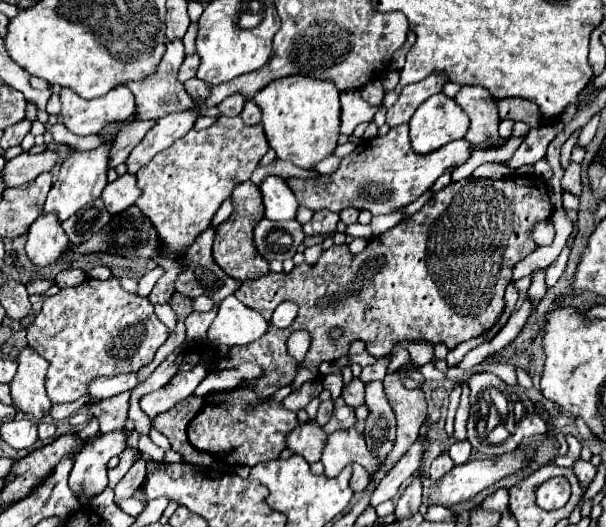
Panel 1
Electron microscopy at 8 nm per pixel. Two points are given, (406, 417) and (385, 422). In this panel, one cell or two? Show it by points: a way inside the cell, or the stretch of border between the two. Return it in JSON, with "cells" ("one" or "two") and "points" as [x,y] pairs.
{"cells":"two","points":[[382,381],[385,396],[396,416],[395,445],[384,464]]}

